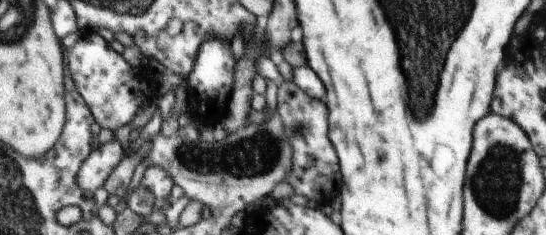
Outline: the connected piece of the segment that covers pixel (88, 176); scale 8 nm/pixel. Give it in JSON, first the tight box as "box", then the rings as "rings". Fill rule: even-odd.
{"box":[78,139,126,193],"rings":[[[116,139],[99,145],[80,167],[80,173],[78,173],[80,189],[94,193],[96,189],[102,188],[106,179],[112,175],[114,167],[125,158],[124,155],[126,151],[122,143]]]}

